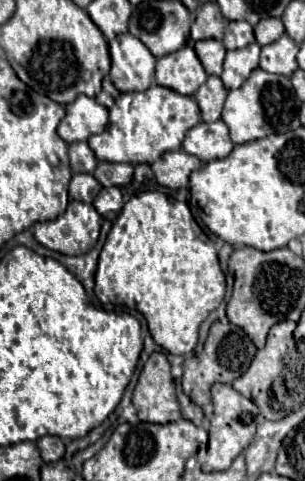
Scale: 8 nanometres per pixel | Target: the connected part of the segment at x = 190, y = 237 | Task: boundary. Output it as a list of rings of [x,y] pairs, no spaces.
[[[144,191],[133,195],[125,203],[101,249],[95,287],[111,303],[139,311],[145,317],[155,343],[173,355],[185,355],[195,349],[199,325],[225,299],[225,275],[219,267],[215,243],[197,225],[187,203],[181,203],[161,191]]]

